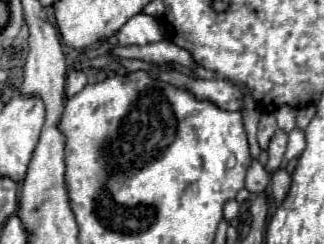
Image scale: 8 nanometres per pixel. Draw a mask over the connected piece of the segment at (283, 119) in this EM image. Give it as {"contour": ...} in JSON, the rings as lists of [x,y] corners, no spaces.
{"contour":[[[288,105],[278,107],[274,115],[276,115],[278,127],[280,127],[282,131],[290,133],[290,131],[296,127],[296,109],[294,109],[294,107],[288,107]]]}

